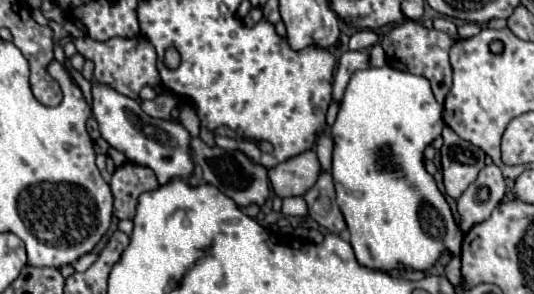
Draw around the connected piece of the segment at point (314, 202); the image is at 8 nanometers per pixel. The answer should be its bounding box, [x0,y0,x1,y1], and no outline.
[304,171,346,233]

